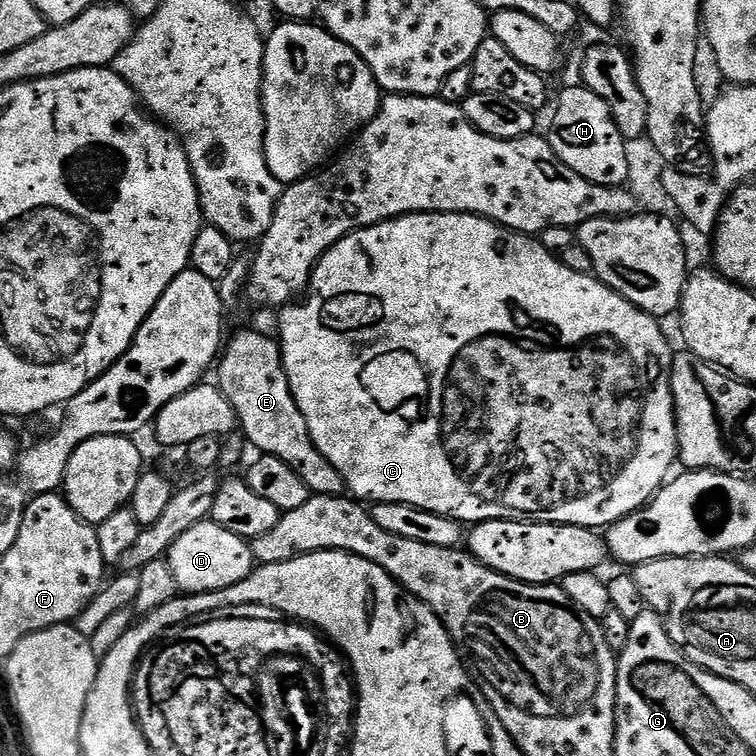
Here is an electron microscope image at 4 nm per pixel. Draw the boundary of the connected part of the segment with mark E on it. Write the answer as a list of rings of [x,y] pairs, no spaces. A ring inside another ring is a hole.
[[[253,330],[240,332],[229,344],[227,341],[223,345],[222,355],[214,368],[215,372],[214,380],[220,393],[230,402],[230,406],[234,406],[239,431],[244,431],[245,438],[257,448],[257,453],[286,462],[286,466],[290,466],[294,474],[298,474],[298,478],[306,482],[309,493],[317,496],[339,496],[345,491],[344,479],[338,474],[338,470],[334,470],[334,466],[330,466],[330,462],[326,462],[326,458],[316,449],[310,438],[306,418],[302,418],[302,410],[298,410],[298,402],[292,397],[284,369],[284,359],[280,356],[277,341],[263,337]]]

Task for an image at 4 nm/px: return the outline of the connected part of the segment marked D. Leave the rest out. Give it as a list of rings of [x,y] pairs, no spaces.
[[[211,518],[190,526],[190,530],[170,546],[166,559],[170,570],[174,570],[174,582],[178,582],[181,593],[190,596],[226,590],[226,586],[242,582],[254,567],[251,543],[243,536],[218,526]]]

